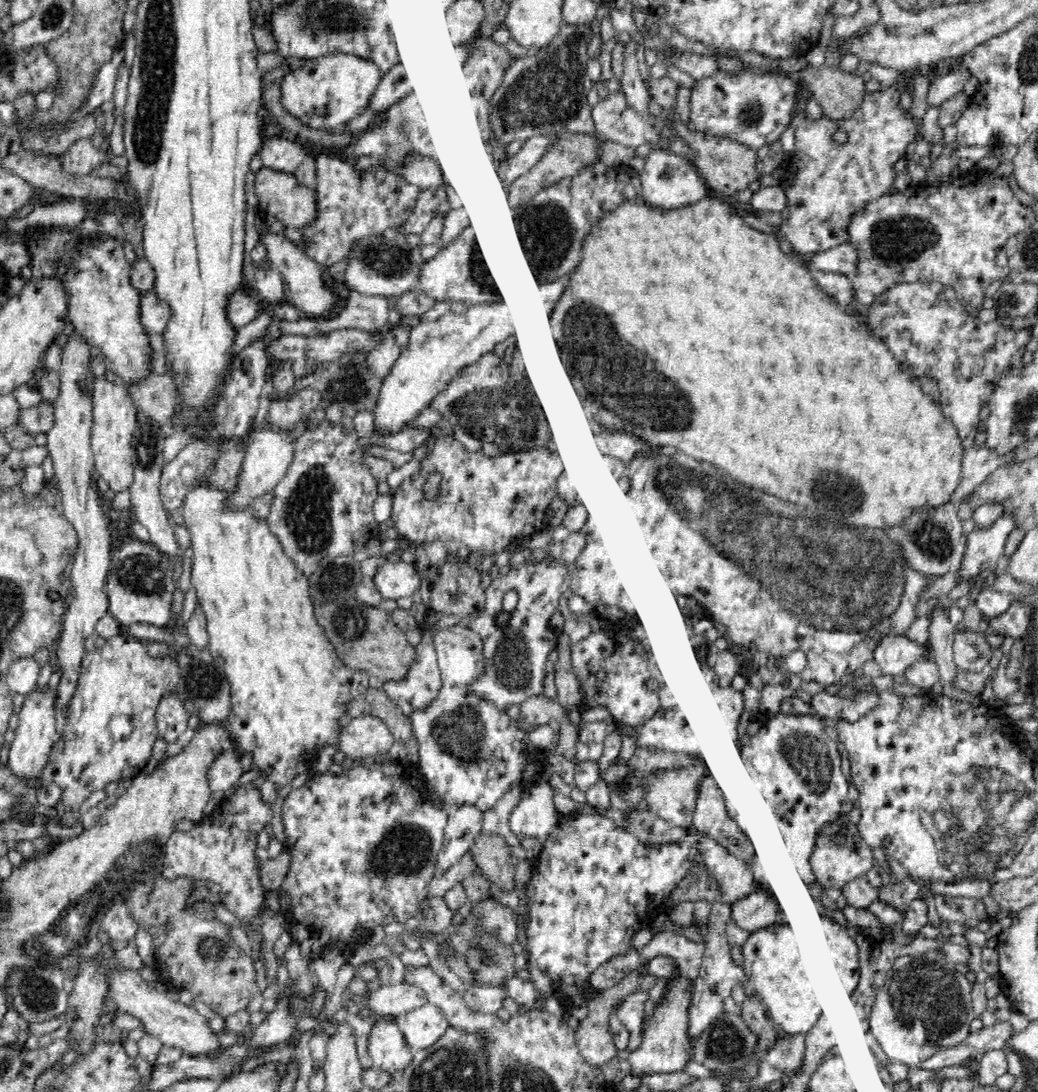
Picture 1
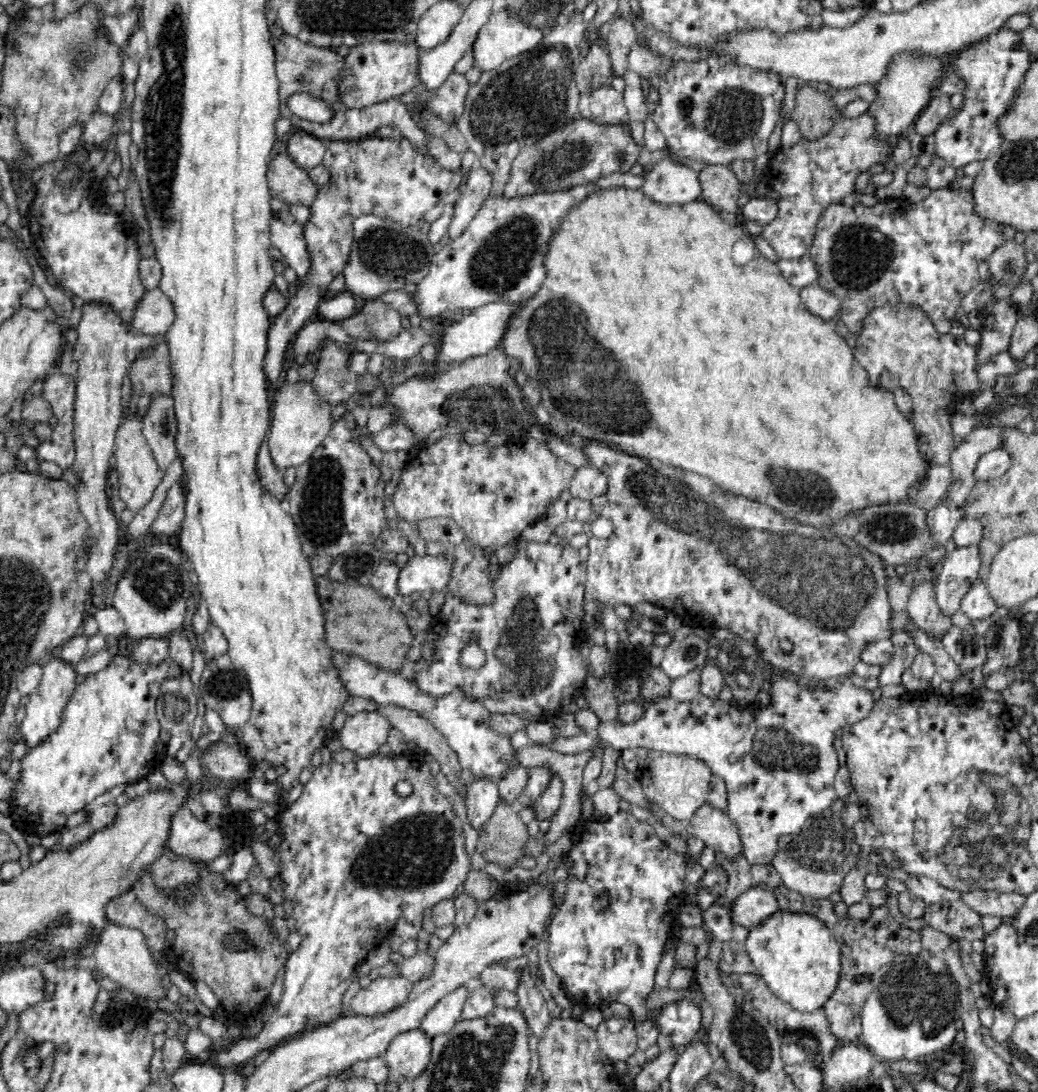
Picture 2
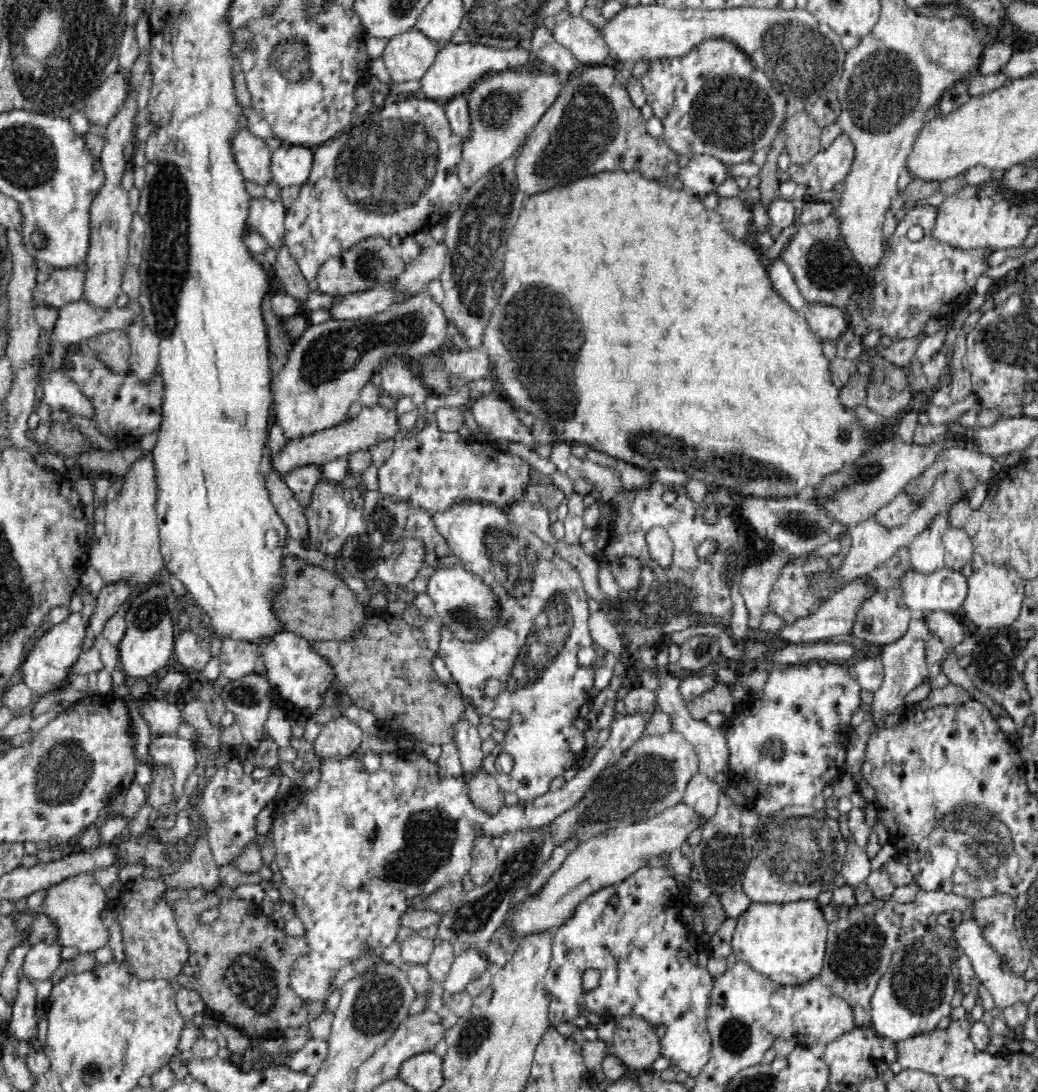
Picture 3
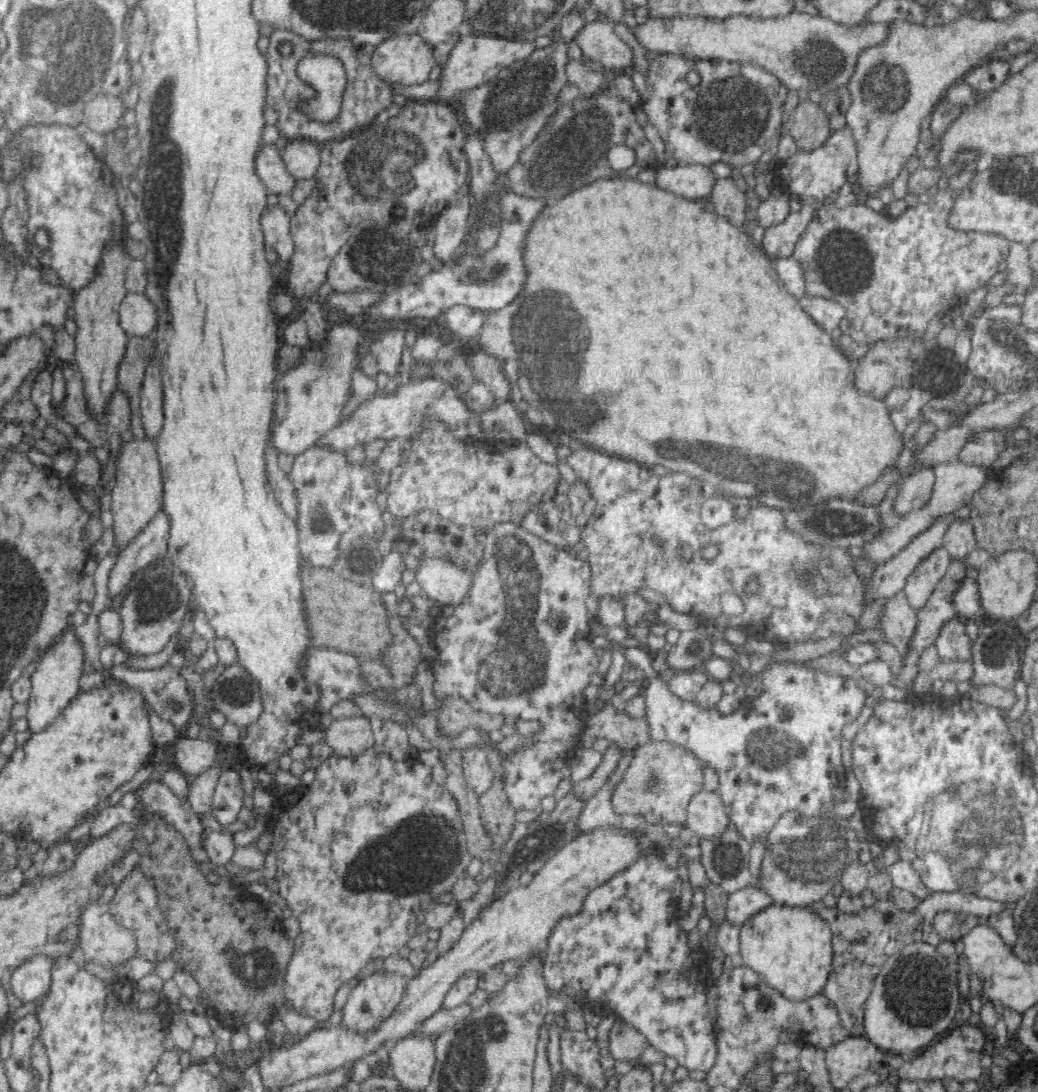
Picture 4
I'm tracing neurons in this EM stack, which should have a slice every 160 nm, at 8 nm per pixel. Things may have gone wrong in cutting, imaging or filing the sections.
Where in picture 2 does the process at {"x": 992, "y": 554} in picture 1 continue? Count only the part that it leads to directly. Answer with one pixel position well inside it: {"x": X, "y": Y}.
{"x": 962, "y": 567}

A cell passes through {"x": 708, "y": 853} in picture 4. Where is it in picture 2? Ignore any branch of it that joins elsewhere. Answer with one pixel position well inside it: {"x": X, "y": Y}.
{"x": 740, "y": 877}

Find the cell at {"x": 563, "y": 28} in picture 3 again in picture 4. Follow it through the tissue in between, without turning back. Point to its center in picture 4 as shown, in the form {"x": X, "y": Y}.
{"x": 598, "y": 40}

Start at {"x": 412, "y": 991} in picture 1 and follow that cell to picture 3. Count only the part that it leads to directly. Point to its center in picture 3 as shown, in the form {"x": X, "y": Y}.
{"x": 372, "y": 1006}

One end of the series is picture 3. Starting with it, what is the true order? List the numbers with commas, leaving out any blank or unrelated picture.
3, 4, 2, 1

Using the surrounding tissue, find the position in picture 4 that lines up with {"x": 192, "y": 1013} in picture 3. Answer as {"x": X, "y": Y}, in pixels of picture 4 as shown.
{"x": 192, "y": 1013}

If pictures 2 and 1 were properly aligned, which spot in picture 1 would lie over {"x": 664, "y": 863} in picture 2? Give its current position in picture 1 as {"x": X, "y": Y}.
{"x": 645, "y": 871}

